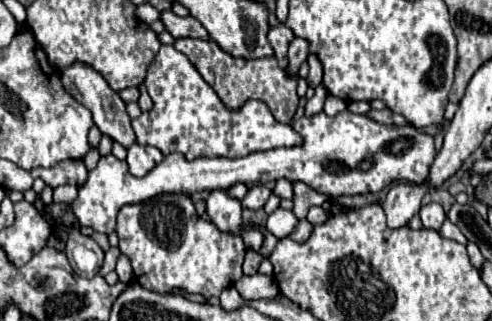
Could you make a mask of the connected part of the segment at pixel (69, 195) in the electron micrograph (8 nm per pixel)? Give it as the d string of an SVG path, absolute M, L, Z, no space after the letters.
M55 187L53 189L53 203L73 203L73 199L77 197L77 187Z

